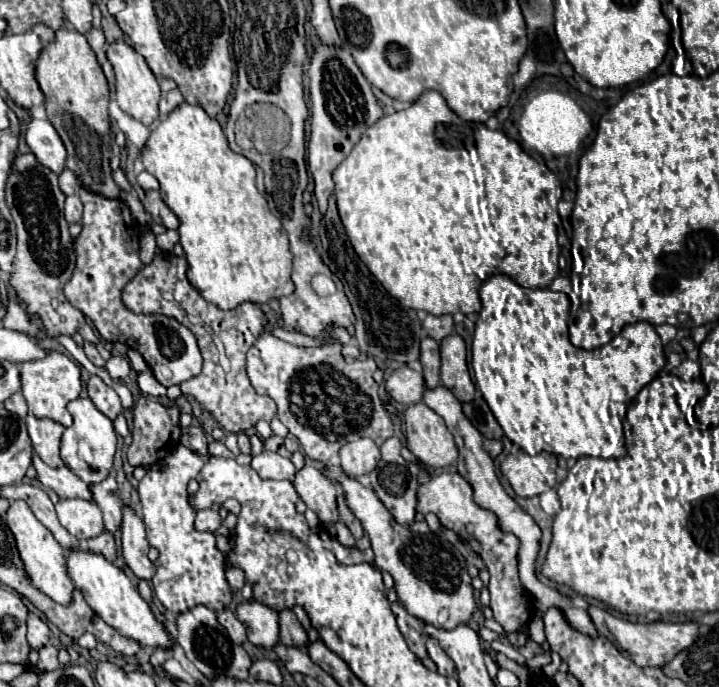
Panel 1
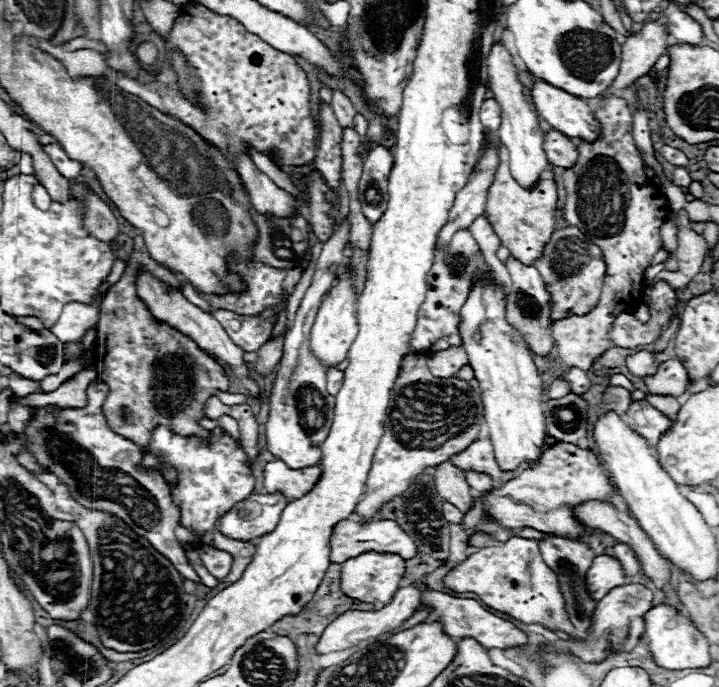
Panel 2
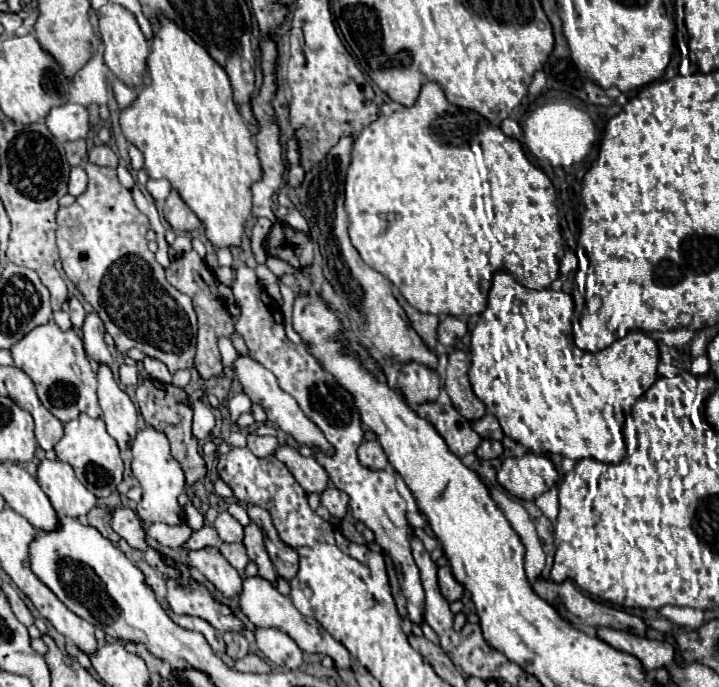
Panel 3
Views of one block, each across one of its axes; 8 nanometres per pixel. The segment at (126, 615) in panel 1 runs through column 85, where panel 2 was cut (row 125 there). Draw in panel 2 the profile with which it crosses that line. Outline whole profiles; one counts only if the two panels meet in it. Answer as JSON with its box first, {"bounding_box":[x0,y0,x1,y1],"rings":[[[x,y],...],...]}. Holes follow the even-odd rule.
{"bounding_box":[530,80,600,142],"rings":[[[534,80],[530,96],[534,110],[550,124],[550,128],[588,142],[598,138],[600,126],[594,120],[592,110],[578,96],[572,96],[544,80]]]}

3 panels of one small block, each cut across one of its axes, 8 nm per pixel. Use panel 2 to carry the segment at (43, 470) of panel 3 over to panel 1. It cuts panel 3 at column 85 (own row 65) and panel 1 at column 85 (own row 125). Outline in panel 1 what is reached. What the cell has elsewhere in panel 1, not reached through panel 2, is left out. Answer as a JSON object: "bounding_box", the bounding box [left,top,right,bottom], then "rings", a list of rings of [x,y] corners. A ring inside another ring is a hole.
{"bounding_box":[56,498,104,540],"rings":[[[60,498],[56,504],[60,524],[78,540],[88,540],[104,530],[102,512],[96,504],[80,498]]]}

